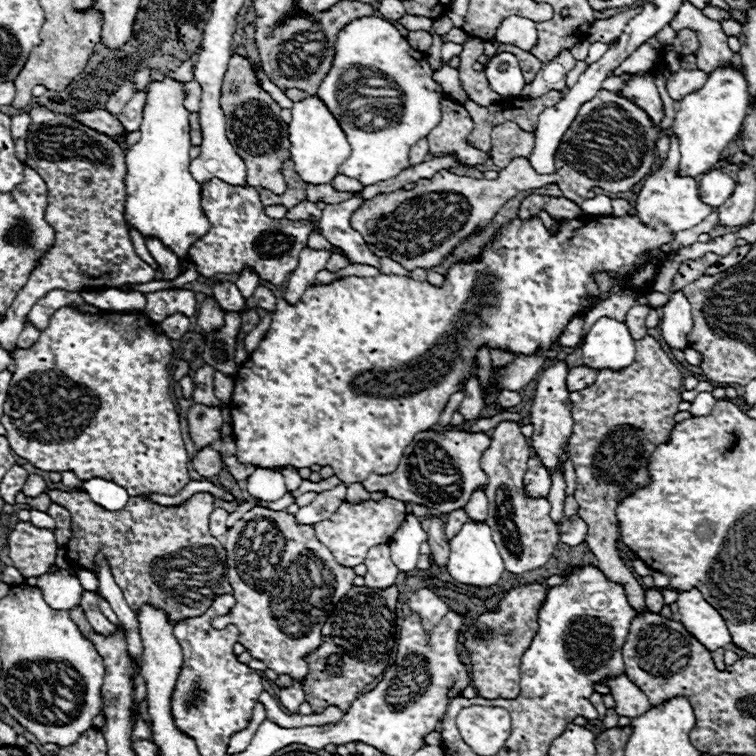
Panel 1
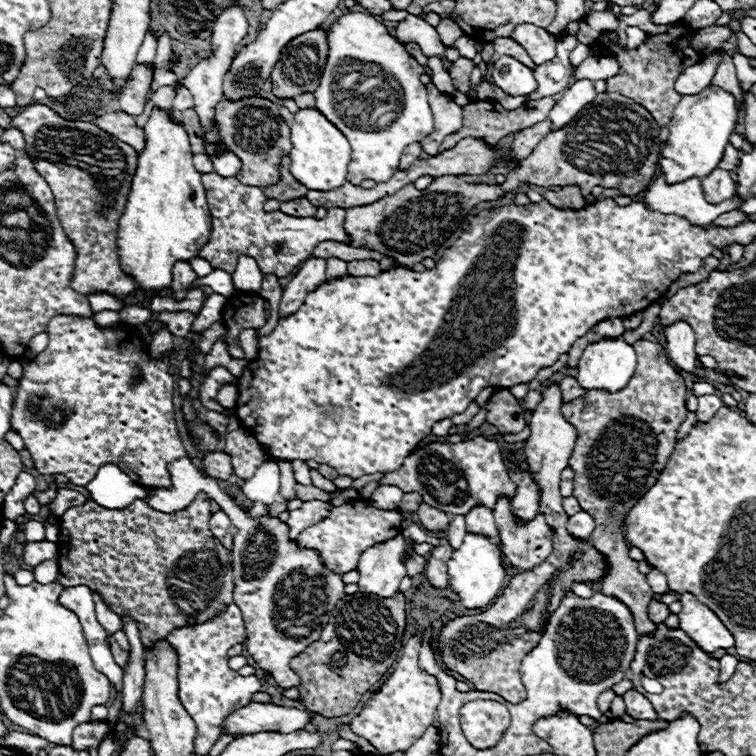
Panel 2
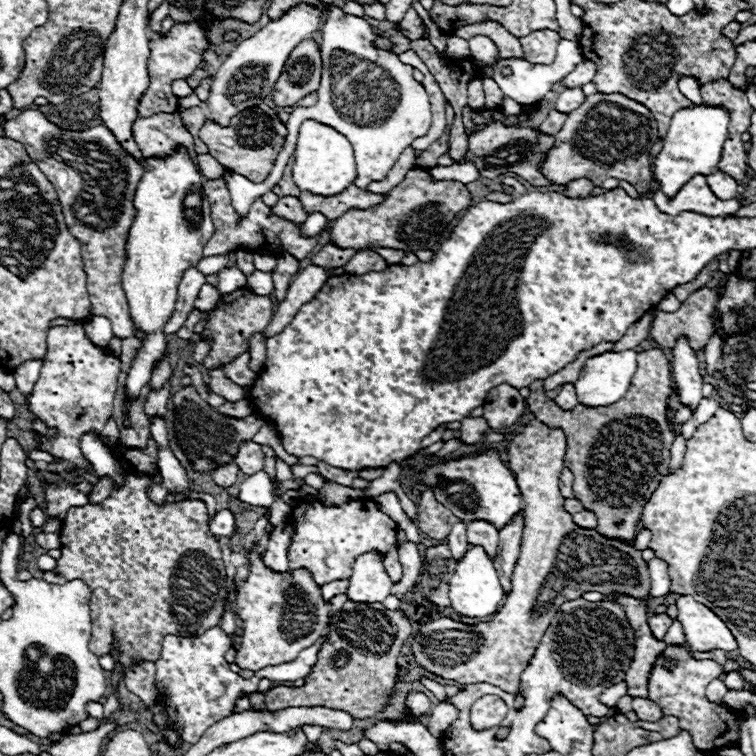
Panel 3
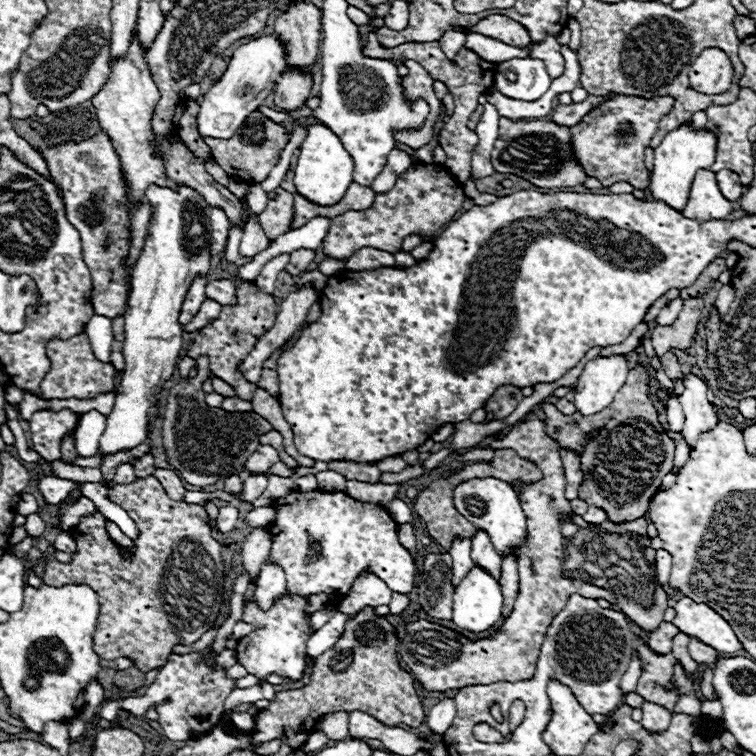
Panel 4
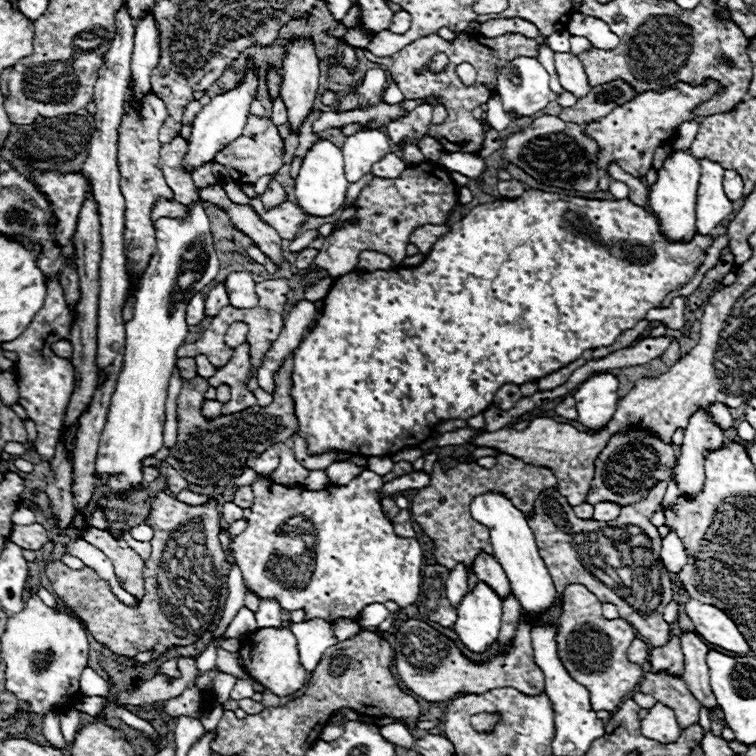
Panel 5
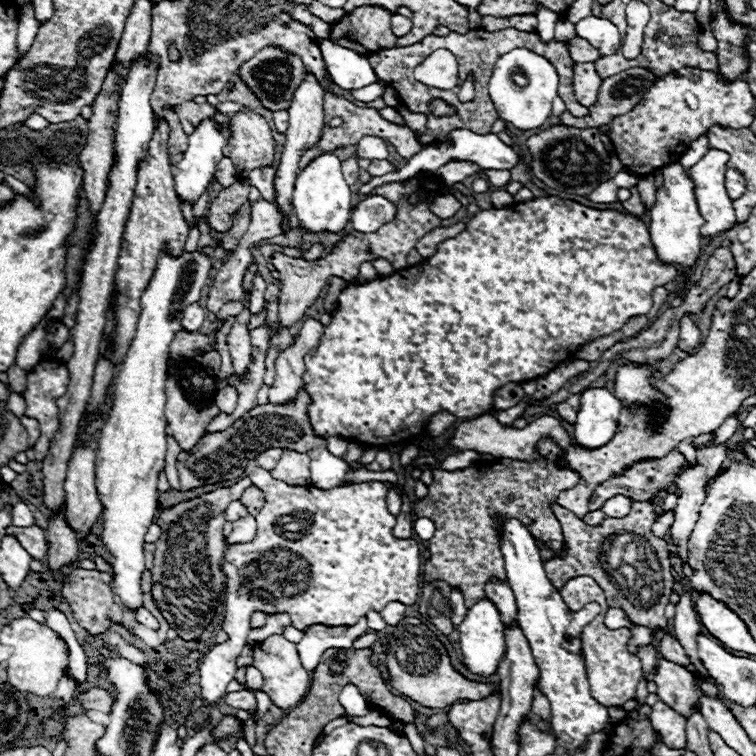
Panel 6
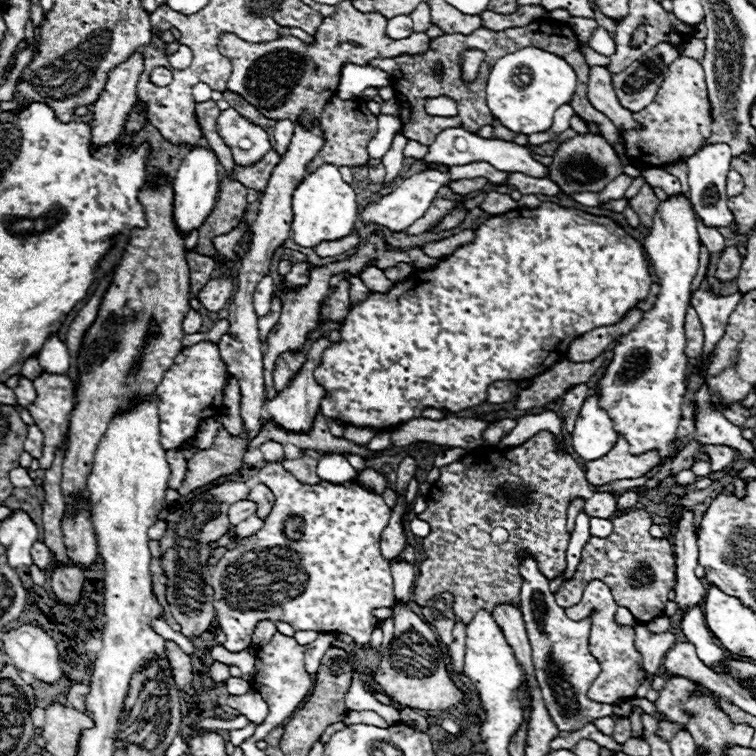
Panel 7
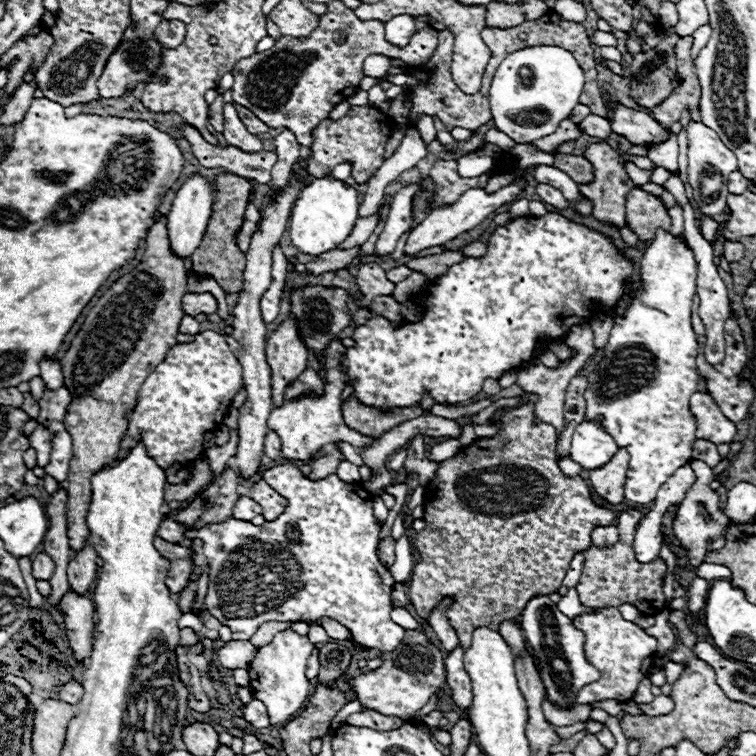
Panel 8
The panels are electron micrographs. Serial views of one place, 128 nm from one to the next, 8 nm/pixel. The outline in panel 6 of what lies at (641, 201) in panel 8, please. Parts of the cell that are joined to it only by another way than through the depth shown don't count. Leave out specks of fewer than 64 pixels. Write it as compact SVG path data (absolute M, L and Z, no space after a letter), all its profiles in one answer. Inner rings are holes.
M644 176L640 178L640 184L636 186L638 188L638 194L640 194L640 200L646 208L646 212L650 212L650 208L654 206L656 202L656 186L654 186L654 176Z

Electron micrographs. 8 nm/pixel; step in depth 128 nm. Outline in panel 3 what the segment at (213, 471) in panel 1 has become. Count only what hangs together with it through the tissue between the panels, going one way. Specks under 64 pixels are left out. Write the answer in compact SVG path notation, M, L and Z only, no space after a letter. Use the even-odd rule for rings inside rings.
M232 462L232 464L226 464L224 468L218 468L216 472L212 472L212 480L222 486L222 488L228 488L232 484L236 484L236 478L238 478L238 472L240 468Z

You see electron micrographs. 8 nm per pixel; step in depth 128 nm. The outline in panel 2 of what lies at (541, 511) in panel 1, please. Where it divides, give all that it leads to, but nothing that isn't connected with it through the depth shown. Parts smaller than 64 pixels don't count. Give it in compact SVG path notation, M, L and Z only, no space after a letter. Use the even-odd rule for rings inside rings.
M498 388L486 404L486 422L496 426L500 434L516 434L526 426L524 408L508 388ZM498 500L494 508L494 520L504 544L504 552L514 568L528 570L546 560L552 552L552 534L542 514L536 514L526 526L516 526L514 516L510 514L510 502Z

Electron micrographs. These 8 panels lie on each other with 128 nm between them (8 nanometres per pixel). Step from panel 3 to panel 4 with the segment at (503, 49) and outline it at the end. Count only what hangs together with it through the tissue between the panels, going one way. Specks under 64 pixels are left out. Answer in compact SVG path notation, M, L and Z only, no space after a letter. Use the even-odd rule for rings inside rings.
M488 16L484 20L480 20L478 24L474 24L470 28L472 32L478 32L478 34L484 34L488 38L494 38L494 40L500 40L504 44L512 44L512 46L528 46L532 40L530 40L530 34L528 30L506 18L506 16Z

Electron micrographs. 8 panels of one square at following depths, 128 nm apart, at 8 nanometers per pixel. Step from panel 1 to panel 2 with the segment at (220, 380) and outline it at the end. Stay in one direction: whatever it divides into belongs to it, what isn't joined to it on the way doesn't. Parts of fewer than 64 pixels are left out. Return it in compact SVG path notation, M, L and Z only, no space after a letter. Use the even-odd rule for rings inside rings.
M228 384L226 388L220 388L220 392L218 392L218 396L216 396L216 402L222 404L222 406L226 406L226 408L232 408L232 406L236 404L236 396L238 396L236 386Z

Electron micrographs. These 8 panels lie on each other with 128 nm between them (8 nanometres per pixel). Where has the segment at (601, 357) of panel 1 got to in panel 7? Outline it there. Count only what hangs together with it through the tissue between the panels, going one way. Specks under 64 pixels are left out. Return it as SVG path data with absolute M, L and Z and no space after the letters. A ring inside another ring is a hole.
M590 396L576 420L572 448L582 460L598 460L606 456L618 440L610 416L598 408L598 398Z

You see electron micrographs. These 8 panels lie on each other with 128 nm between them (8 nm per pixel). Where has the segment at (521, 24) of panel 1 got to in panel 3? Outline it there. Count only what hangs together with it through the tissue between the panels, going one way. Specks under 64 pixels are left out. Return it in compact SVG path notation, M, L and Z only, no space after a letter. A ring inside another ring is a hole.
M538 30L524 38L520 38L524 48L524 58L534 64L548 64L556 60L556 48L560 42L560 34L554 30Z

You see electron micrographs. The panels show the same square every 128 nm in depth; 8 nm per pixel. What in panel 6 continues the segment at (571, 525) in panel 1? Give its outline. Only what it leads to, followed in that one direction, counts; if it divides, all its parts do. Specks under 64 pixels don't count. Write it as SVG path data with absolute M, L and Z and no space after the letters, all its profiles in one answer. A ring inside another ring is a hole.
M614 496L614 498L610 498L610 500L604 504L602 512L604 512L606 516L612 516L612 518L624 518L624 516L630 512L630 508L632 508L632 500L630 500L630 498Z

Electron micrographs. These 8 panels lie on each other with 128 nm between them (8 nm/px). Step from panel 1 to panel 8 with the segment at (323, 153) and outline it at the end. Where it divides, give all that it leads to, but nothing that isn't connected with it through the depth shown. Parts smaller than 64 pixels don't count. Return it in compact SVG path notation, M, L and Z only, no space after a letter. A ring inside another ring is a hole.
M330 176L316 178L312 184L308 184L298 200L294 202L292 216L290 216L290 240L292 244L310 256L320 256L324 252L330 252L338 248L352 232L356 220L358 220L358 192L338 180L332 180Z

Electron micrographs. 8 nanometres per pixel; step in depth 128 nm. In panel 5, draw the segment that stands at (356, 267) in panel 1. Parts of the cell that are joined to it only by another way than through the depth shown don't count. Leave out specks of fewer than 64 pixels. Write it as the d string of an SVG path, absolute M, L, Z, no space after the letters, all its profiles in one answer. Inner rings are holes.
M366 250L360 254L358 258L358 268L364 270L364 272L376 272L376 270L388 270L392 268L394 262L386 256L386 254L380 254L380 252L374 252L374 250Z

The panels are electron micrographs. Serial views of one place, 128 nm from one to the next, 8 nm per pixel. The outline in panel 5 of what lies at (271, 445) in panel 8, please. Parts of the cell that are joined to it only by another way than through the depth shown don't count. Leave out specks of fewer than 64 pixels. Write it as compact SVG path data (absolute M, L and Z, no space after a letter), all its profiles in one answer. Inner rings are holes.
M268 448L256 460L252 460L252 468L260 474L270 474L276 466L278 466L278 450L276 448Z

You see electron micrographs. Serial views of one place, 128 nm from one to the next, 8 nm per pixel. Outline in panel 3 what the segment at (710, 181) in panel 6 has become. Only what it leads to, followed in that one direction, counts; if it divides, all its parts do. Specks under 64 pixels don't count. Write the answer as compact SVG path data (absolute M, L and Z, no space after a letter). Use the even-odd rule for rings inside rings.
M696 174L690 182L686 182L674 200L668 200L660 190L656 190L654 202L666 214L696 212L704 216L722 216L722 218L734 216L740 208L738 200L720 200L718 196L714 196L704 174Z

